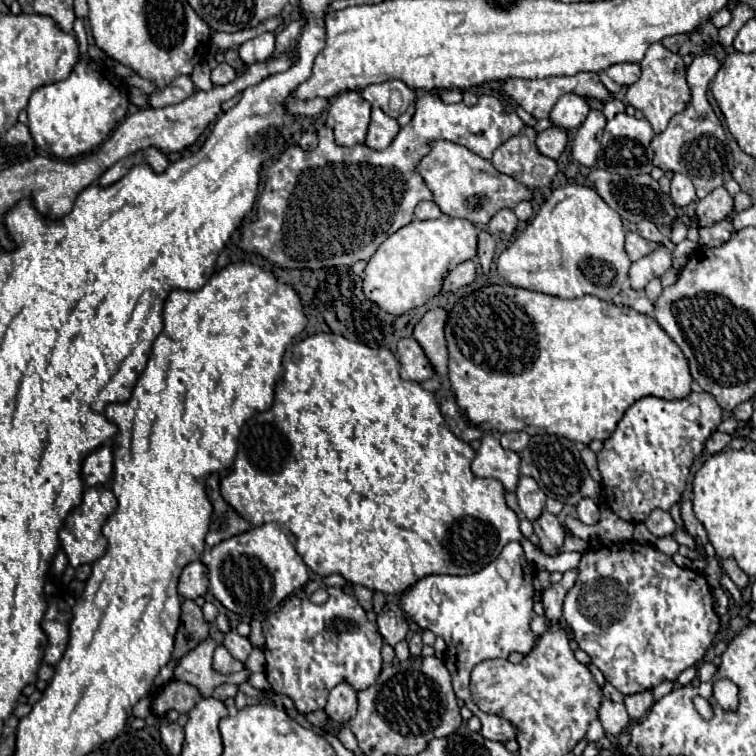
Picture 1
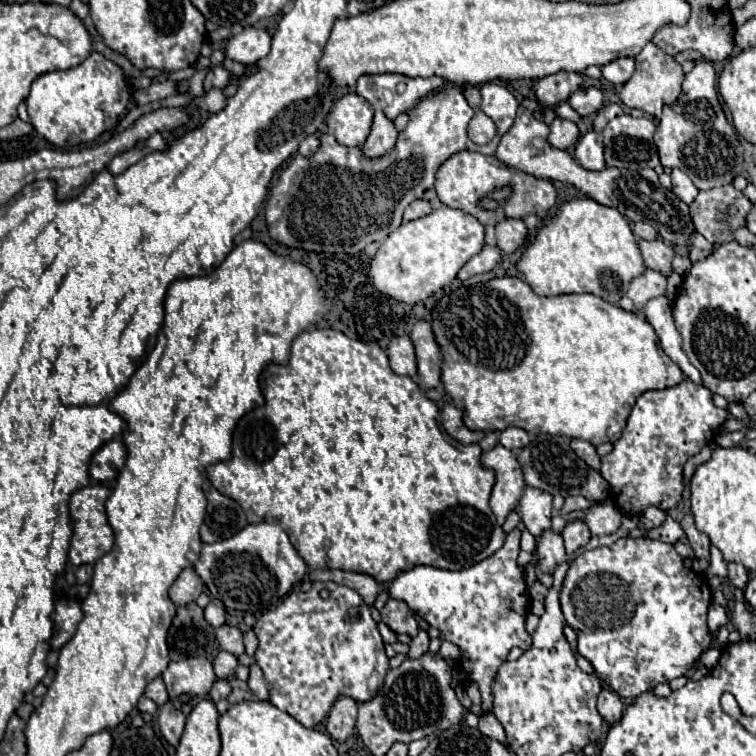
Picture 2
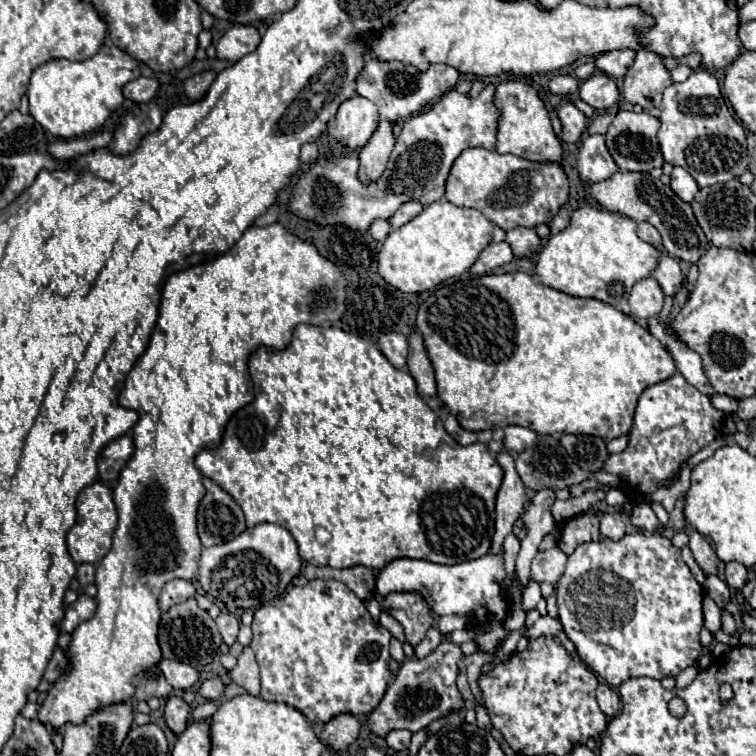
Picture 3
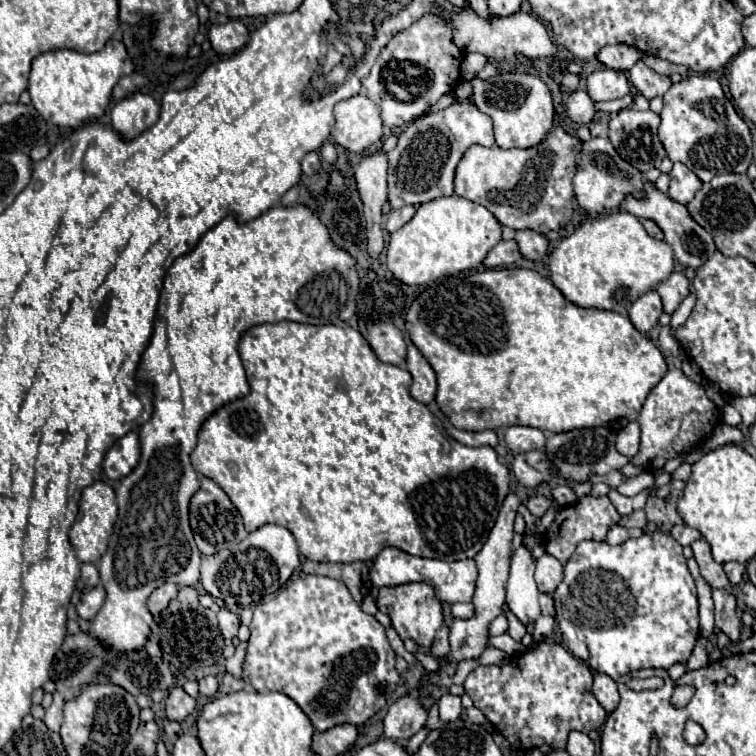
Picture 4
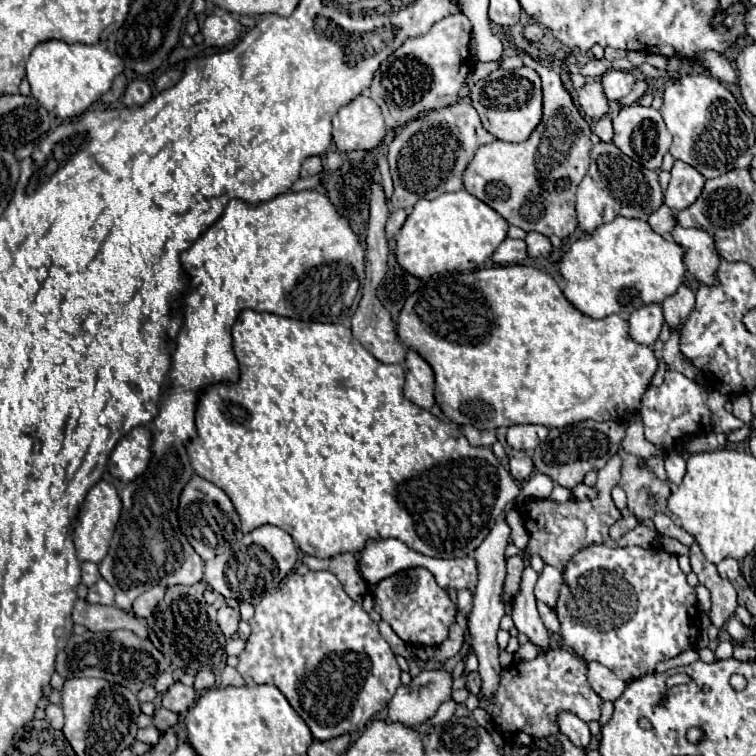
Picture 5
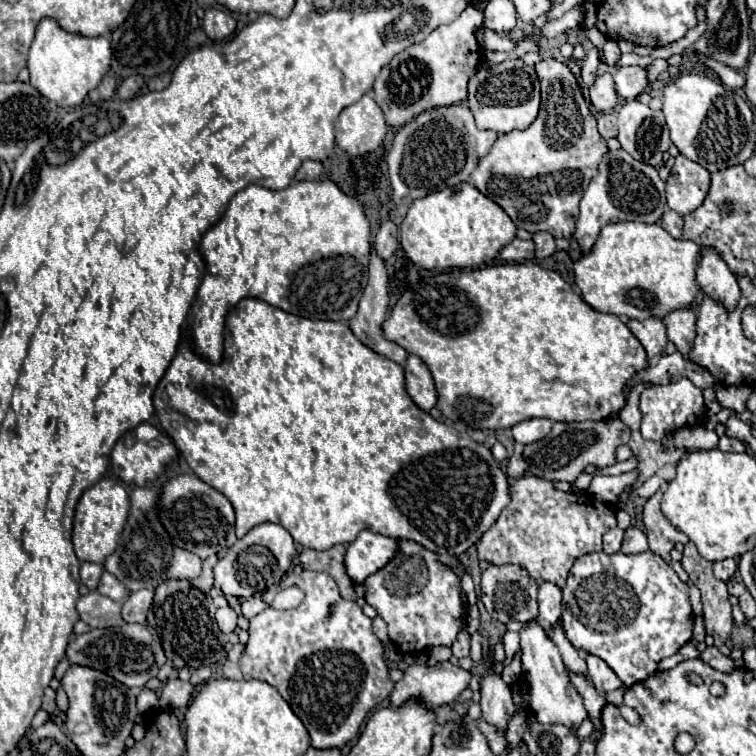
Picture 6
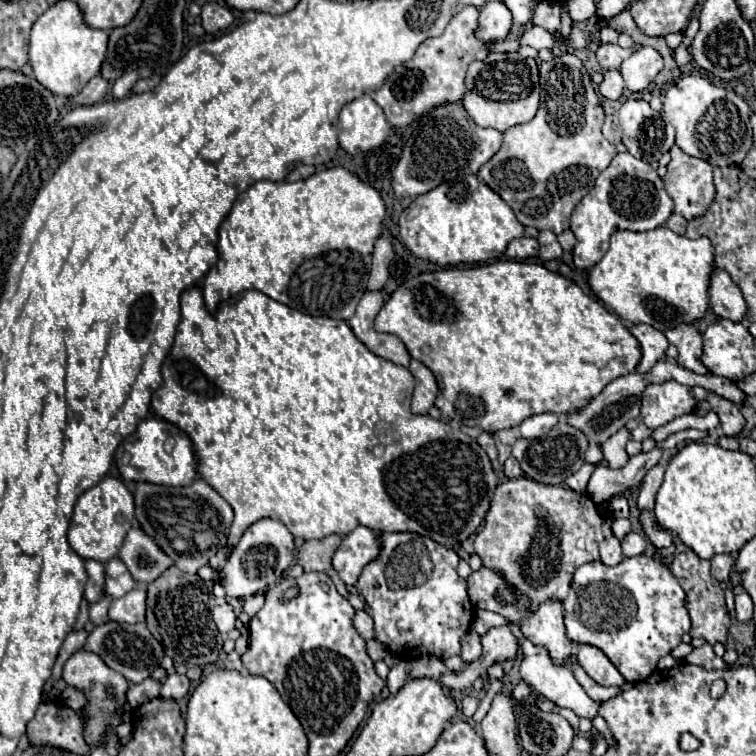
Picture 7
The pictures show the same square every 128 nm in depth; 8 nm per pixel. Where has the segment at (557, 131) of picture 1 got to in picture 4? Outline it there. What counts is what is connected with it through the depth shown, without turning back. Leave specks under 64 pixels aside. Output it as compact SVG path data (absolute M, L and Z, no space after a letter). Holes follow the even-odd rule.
M576 90L566 100L566 114L576 124L588 124L594 118L594 102L584 90Z

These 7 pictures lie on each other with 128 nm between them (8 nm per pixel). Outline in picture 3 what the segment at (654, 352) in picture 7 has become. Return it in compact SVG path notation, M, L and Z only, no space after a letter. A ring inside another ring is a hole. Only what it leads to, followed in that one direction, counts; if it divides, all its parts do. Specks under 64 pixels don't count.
M646 278L634 284L628 296L628 304L634 316L638 316L640 320L646 320L650 316L660 314L664 304L664 292L654 278Z

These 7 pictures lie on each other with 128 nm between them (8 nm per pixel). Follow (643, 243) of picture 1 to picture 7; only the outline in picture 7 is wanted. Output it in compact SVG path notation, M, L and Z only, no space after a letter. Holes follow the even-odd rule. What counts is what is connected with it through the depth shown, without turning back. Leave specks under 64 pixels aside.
M678 324L676 328L666 330L664 334L668 338L670 344L674 344L678 348L678 364L696 372L696 374L704 374L708 372L704 368L704 364L700 364L700 352L702 352L702 336L696 330L694 324Z

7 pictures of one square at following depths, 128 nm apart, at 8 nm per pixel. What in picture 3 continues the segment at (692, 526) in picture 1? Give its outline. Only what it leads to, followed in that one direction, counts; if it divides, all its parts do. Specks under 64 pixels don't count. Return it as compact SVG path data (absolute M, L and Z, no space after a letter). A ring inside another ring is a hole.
M686 526L684 532L690 538L688 546L690 546L692 554L694 554L694 560L704 570L704 574L716 574L716 554L710 548L710 542L696 528L692 528L692 526Z

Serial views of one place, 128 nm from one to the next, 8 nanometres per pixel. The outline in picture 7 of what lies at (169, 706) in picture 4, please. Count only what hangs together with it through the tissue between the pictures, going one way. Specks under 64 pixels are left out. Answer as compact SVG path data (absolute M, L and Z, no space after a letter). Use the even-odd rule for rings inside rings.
M170 674L168 680L162 684L160 696L162 698L172 698L172 700L180 700L190 692L190 680L186 676L180 674Z

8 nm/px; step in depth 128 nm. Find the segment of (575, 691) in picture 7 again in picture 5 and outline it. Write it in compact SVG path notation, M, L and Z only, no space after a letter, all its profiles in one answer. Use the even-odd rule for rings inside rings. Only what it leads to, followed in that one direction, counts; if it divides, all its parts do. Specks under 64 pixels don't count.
M526 566L522 572L522 578L520 578L518 592L514 594L514 598L510 602L510 616L512 616L518 632L526 634L530 638L530 642L538 644L542 650L548 650L550 636L536 610L536 596L534 596L536 578L538 578L538 574L530 566ZM562 712L558 724L560 724L560 732L566 734L574 746L578 746L582 750L588 748L588 744L590 744L590 730L588 730L586 722L582 722L572 712Z

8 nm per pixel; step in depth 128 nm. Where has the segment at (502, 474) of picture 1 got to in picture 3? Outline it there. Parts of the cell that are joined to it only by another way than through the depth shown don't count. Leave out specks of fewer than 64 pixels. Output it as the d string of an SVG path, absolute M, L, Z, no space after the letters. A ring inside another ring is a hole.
M502 450L496 454L496 462L504 470L504 480L496 496L496 534L492 540L492 552L502 550L502 542L506 534L512 530L514 522L524 512L524 500L526 500L526 488L514 468L514 458L510 452Z

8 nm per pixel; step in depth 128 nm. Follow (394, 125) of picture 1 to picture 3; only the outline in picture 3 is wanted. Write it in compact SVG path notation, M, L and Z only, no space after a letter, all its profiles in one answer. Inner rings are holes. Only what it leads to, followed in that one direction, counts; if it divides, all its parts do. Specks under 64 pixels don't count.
M380 120L372 138L364 148L360 148L360 180L372 182L382 176L394 142L396 138L392 134L392 124L388 120Z

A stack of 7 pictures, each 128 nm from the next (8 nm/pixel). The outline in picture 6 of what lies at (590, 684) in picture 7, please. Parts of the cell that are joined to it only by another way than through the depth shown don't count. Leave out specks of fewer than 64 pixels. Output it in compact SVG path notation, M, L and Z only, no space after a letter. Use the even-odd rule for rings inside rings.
M560 624L552 626L552 640L556 642L556 646L558 646L558 650L560 650L562 658L564 658L564 664L568 666L568 670L570 672L584 672L586 674L586 662L584 662L584 658L580 658L578 650L566 640L564 630L562 630Z

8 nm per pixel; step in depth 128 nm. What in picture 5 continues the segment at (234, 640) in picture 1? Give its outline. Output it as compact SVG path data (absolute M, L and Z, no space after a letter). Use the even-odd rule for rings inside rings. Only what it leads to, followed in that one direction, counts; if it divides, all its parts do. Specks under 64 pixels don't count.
M222 606L218 610L218 626L224 632L224 636L232 636L238 630L238 622L240 622L240 614L234 612L230 606Z

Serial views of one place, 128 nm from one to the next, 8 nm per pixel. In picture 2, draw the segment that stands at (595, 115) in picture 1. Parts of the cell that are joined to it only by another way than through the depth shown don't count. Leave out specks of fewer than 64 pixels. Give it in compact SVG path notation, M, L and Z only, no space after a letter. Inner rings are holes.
M588 130L586 134L582 134L576 142L574 158L586 170L602 170L604 154L602 154L602 144L600 144L600 134L594 130Z

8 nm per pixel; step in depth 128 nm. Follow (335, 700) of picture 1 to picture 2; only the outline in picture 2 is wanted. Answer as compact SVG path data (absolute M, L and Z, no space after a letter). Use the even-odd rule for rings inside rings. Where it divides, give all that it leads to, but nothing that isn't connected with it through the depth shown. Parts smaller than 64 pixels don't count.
M340 696L330 714L328 714L328 732L332 738L336 738L338 742L344 742L352 730L354 730L354 722L356 722L356 708L358 708L358 702L348 698L348 696Z

